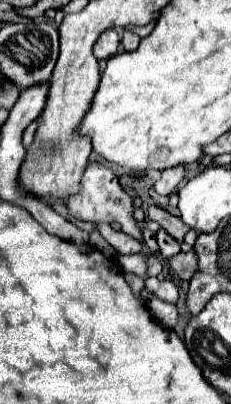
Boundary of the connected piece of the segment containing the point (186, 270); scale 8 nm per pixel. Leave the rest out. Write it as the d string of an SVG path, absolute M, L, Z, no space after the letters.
M179 252L175 256L169 258L169 266L171 270L181 278L181 280L189 280L197 268L197 258L195 252Z

